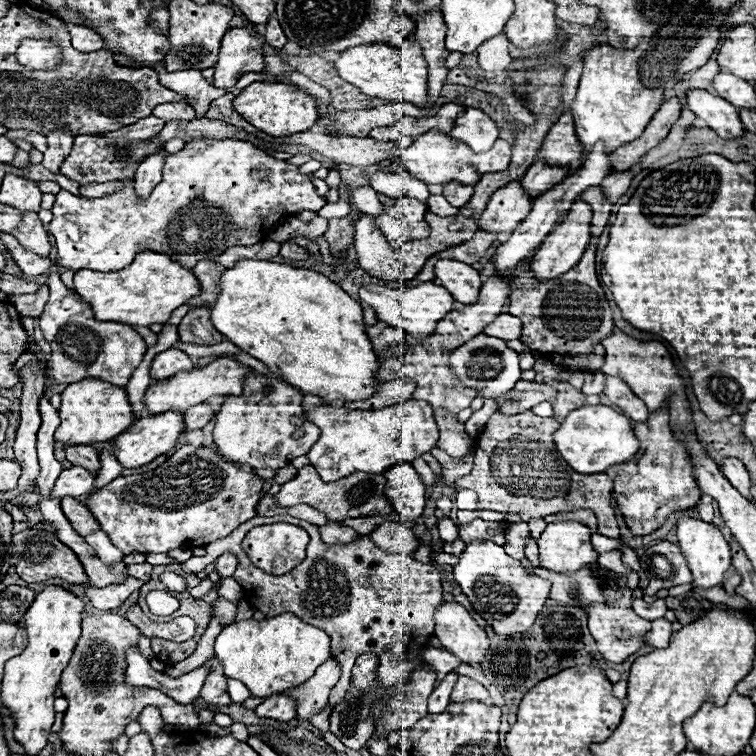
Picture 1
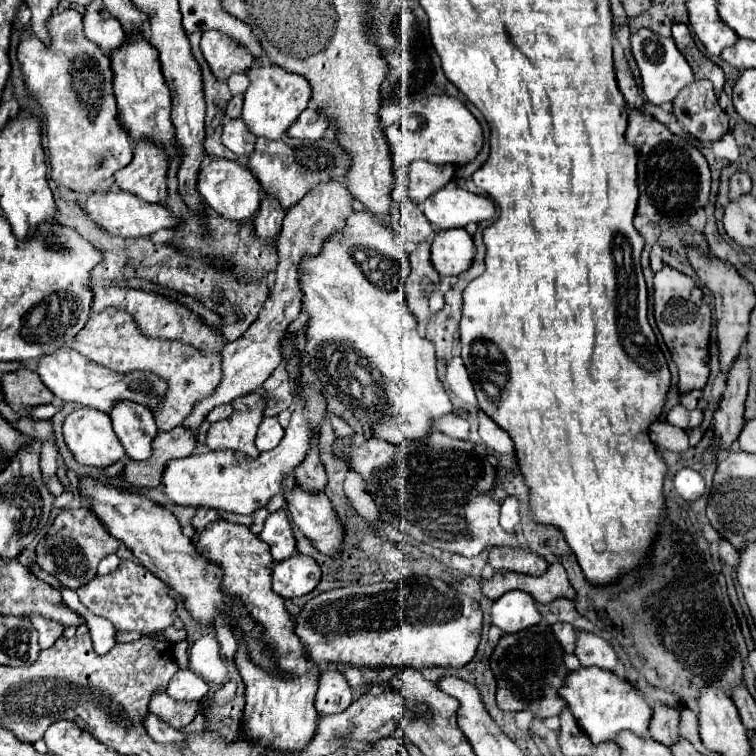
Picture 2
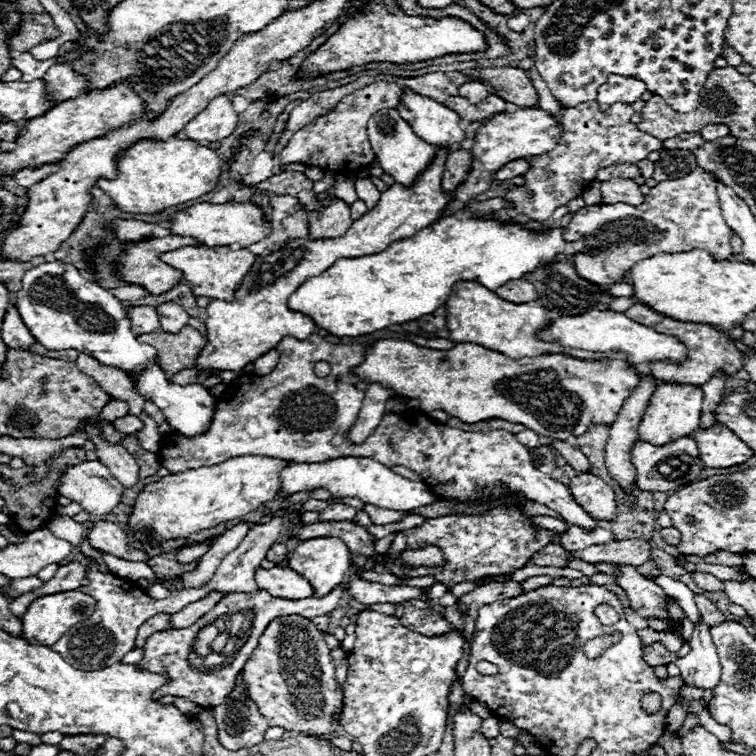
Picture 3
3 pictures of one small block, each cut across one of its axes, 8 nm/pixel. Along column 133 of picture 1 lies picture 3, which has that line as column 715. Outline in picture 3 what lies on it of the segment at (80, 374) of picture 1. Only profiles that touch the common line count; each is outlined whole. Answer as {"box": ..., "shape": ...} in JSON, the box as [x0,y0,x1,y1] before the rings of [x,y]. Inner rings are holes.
{"box":[648,318,742,386],"shape":[[[664,318],[660,324],[654,326],[656,332],[664,332],[666,336],[676,336],[686,348],[688,348],[688,358],[684,364],[674,364],[670,360],[658,360],[658,362],[648,362],[648,368],[652,376],[664,382],[680,382],[680,384],[692,384],[692,386],[702,386],[706,384],[714,372],[722,370],[724,376],[732,376],[734,372],[742,370],[742,352],[734,346],[734,342],[722,332],[716,330],[710,324],[694,324],[694,322],[678,322],[672,318]]]}

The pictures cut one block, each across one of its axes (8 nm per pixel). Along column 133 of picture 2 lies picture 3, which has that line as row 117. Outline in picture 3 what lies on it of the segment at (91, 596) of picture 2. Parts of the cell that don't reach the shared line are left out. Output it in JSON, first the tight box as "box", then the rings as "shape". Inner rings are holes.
{"box":[506,102,662,222],"shape":[[[596,102],[578,104],[576,108],[568,108],[560,116],[560,126],[564,126],[564,132],[560,140],[556,142],[556,148],[552,152],[546,152],[544,156],[528,158],[532,168],[524,174],[524,186],[526,190],[514,188],[506,194],[506,200],[514,202],[516,208],[508,210],[510,218],[516,218],[518,214],[524,214],[528,220],[544,222],[552,216],[552,212],[558,206],[568,204],[572,198],[576,198],[576,186],[582,186],[584,182],[590,182],[596,178],[596,172],[600,168],[618,164],[618,162],[640,162],[650,152],[656,152],[662,148],[660,140],[654,140],[646,132],[640,132],[636,124],[630,122],[630,106],[616,102],[606,112],[598,110]]]}

